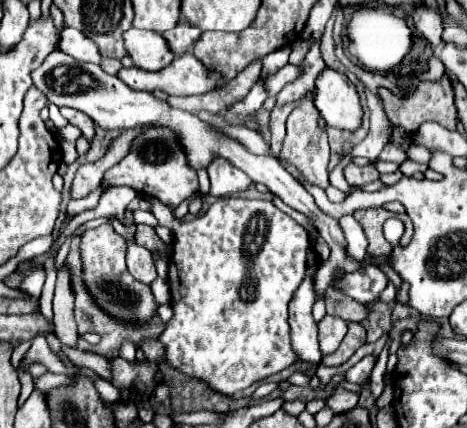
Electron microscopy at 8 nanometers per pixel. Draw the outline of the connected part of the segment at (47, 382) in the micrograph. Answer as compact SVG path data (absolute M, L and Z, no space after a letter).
M46 372L42 378L34 380L34 386L36 386L36 388L42 388L42 390L50 390L50 388L58 388L58 386L64 386L64 384L72 384L72 382L74 382L74 378L70 378L70 376Z

